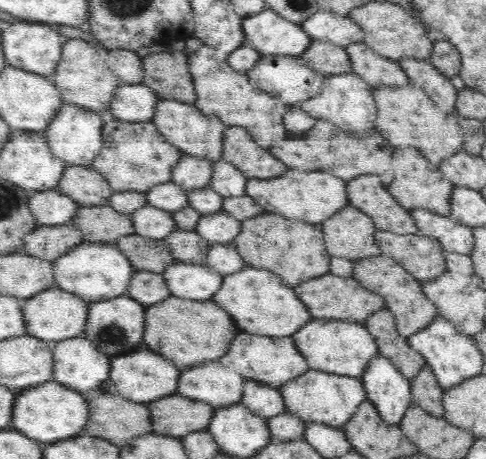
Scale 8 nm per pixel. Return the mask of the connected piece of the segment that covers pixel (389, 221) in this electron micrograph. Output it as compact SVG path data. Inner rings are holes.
M378 175L354 177L352 181L348 181L348 189L346 191L348 191L348 203L372 218L378 230L388 230L398 235L418 233L419 229L416 227L414 218L410 216L410 210L402 207L395 200L395 197L388 193L387 187L382 185Z

